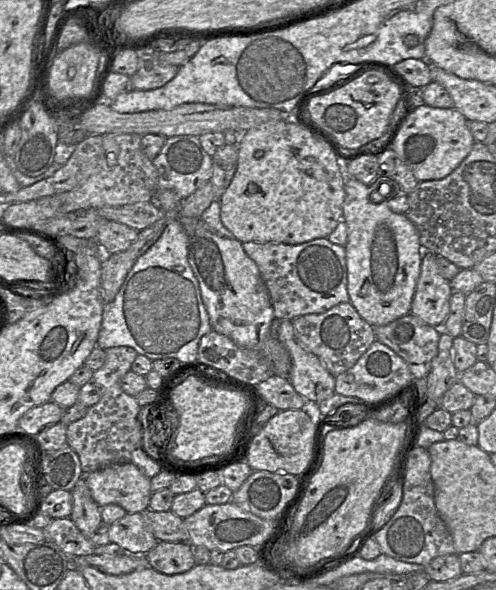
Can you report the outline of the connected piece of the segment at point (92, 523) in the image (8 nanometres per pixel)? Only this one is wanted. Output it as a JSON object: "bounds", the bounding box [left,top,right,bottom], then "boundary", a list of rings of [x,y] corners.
{"bounds":[70,475,102,537],"boundary":[[[83,475],[71,490],[72,512],[70,518],[78,529],[90,537],[102,525],[101,507],[92,498]]]}

